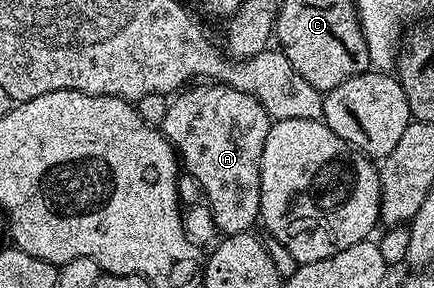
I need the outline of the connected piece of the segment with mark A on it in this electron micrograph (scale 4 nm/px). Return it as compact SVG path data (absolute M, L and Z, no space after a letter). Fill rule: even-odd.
M203 84L192 85L176 93L173 100L168 101L161 129L178 154L186 177L188 174L203 189L207 206L211 209L211 218L220 230L220 235L246 234L252 229L254 222L260 221L261 156L265 152L265 136L269 136L273 119L267 115L265 108L261 108L256 98L249 96L249 92L241 92L222 84L199 85Z

